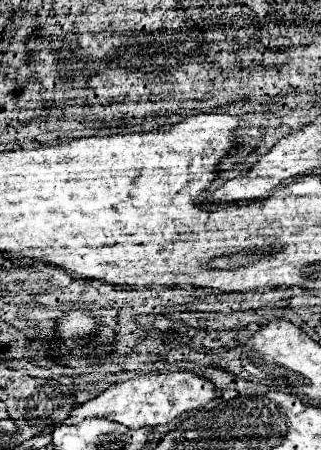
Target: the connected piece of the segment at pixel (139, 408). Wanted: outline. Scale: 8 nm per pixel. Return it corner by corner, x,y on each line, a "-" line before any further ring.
178,370
178,372
140,372
130,380
112,384
96,398
88,400
86,404
80,404
70,412
70,418
66,424
78,424
86,418
108,418
116,420
128,428
142,428
142,426
158,426
168,424
174,418
188,414
196,408
204,408
210,400
214,400
216,386
204,378
194,374
192,370

